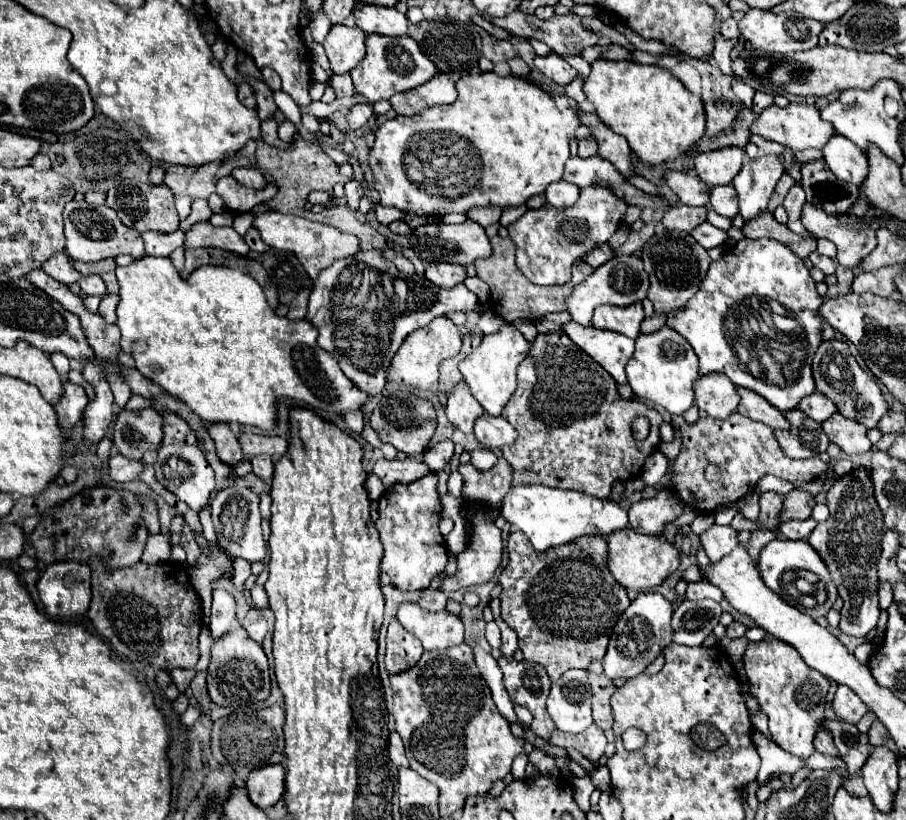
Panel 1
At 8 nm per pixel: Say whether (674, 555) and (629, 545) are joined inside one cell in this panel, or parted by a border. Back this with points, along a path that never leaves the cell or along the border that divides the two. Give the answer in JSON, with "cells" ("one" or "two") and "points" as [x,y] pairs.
{"cells":"one","points":[[648,542]]}

